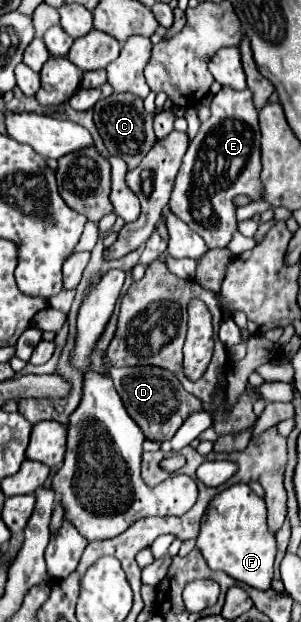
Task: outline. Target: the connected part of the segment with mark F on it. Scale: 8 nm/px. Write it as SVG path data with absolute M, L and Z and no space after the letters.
M246 483L228 487L212 497L206 509L206 517L200 523L196 547L202 551L212 571L224 571L232 579L254 589L270 587L274 575L276 539L266 525L264 501Z

